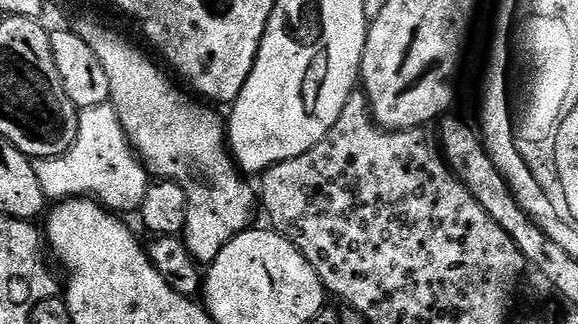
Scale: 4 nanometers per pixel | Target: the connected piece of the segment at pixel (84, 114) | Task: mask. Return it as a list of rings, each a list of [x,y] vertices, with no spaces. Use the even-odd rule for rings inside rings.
[[[109,103],[79,110],[79,126],[73,147],[69,147],[69,151],[65,151],[65,155],[60,157],[36,160],[34,166],[37,183],[41,183],[44,198],[51,200],[52,197],[52,202],[58,203],[69,197],[90,197],[116,215],[134,214],[138,211],[143,206],[149,184],[147,168],[140,161],[139,154],[132,149],[131,140],[121,127],[117,111]]]

